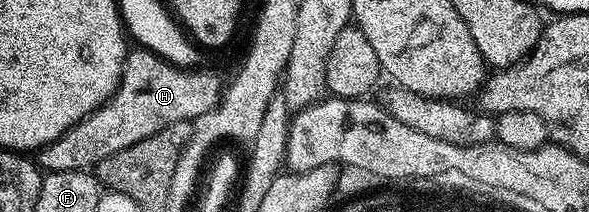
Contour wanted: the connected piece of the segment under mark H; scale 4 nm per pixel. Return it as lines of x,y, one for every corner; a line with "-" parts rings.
134,47
126,55
125,65
121,71
119,86
113,91
113,96
102,108
96,108
87,118
71,126
55,142
46,144
36,153
35,160
46,173
75,172
78,170
96,169
99,162
108,160
110,156
119,154
119,150
127,150
127,146
135,146
135,142
143,142
143,138
151,138
151,134
158,132
167,124
174,124
180,120
195,121
207,110
211,110
221,101
223,80
213,72
208,72
205,66
180,68
161,59
156,53
144,47

